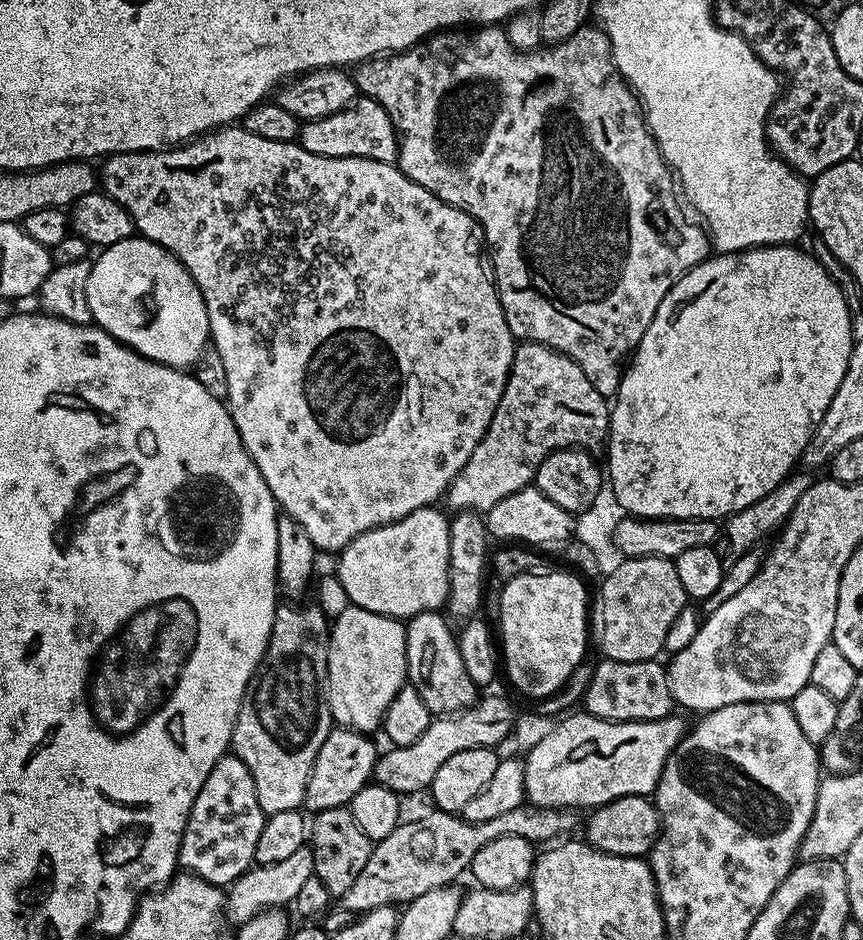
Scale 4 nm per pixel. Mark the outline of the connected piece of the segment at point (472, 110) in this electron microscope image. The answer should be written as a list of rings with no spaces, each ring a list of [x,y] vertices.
[[[480,26],[475,30],[445,30],[443,32],[437,32],[435,36],[429,36],[427,40],[420,41],[419,44],[415,44],[412,48],[408,48],[404,52],[394,52],[377,56],[371,60],[362,61],[361,64],[355,65],[354,79],[357,89],[359,89],[367,99],[378,102],[378,106],[382,106],[382,110],[386,110],[386,114],[390,114],[390,122],[396,127],[398,167],[400,171],[406,173],[414,182],[418,182],[418,186],[430,190],[430,194],[442,198],[442,202],[446,202],[450,206],[454,206],[458,210],[470,214],[470,218],[474,218],[477,224],[479,224],[482,239],[487,251],[490,253],[490,271],[496,282],[496,293],[500,295],[500,305],[506,314],[506,326],[510,326],[512,335],[516,337],[517,341],[527,342],[533,340],[539,344],[550,346],[562,354],[566,354],[574,362],[578,362],[578,366],[582,366],[582,374],[586,374],[586,378],[590,378],[594,390],[598,390],[600,396],[605,398],[615,397],[618,386],[620,385],[621,375],[626,367],[626,358],[631,357],[638,346],[638,342],[642,342],[642,334],[646,334],[650,322],[654,322],[654,314],[658,310],[658,306],[662,306],[662,298],[666,298],[666,294],[670,289],[672,289],[694,265],[700,264],[703,260],[708,259],[710,255],[710,237],[699,223],[696,225],[696,222],[688,223],[688,225],[684,227],[684,232],[680,232],[680,236],[674,232],[676,226],[660,226],[660,230],[656,230],[656,226],[642,226],[642,224],[638,224],[638,222],[632,224],[632,216],[634,216],[634,214],[632,214],[632,210],[626,210],[626,206],[632,204],[632,202],[630,202],[632,198],[626,198],[626,196],[630,196],[630,192],[634,190],[634,178],[636,178],[636,174],[648,172],[648,160],[654,160],[652,154],[654,154],[656,140],[646,127],[640,97],[632,91],[628,81],[621,76],[620,71],[616,69],[615,62],[612,61],[610,38],[605,34],[604,29],[599,26],[585,26],[578,29],[574,34],[570,34],[570,38],[566,38],[566,42],[541,46],[535,50],[517,50],[508,40],[507,31],[500,26]]]

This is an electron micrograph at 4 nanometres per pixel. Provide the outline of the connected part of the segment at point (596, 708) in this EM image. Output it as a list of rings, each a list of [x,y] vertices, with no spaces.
[[[659,659],[642,662],[599,661],[584,688],[584,708],[587,715],[616,723],[631,720],[661,720],[673,715],[674,701],[670,694],[668,669]]]

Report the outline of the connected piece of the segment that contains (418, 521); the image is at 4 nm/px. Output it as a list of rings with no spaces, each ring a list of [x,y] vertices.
[[[436,506],[419,508],[392,524],[371,528],[354,538],[354,542],[350,542],[338,553],[337,560],[340,561],[336,564],[334,575],[347,594],[349,605],[397,618],[411,618],[423,612],[435,612],[447,605],[450,590],[449,517],[443,516],[438,509]]]

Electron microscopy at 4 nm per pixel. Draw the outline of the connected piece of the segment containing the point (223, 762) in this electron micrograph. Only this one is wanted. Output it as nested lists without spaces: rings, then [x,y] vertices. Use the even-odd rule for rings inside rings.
[[[225,754],[214,766],[214,770],[210,770],[210,778],[202,782],[198,798],[194,798],[194,806],[190,810],[190,818],[186,822],[186,830],[180,843],[179,867],[185,873],[202,878],[210,884],[231,886],[242,873],[253,867],[258,850],[258,838],[262,835],[265,819],[262,806],[258,806],[254,778],[250,778],[246,762],[242,762],[235,754]]]

